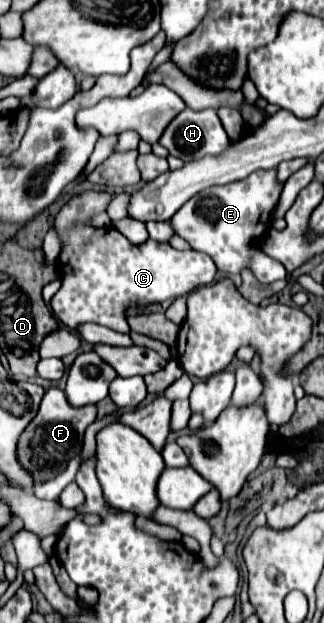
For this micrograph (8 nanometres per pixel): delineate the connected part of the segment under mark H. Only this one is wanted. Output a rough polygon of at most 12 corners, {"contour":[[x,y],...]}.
{"contour":[[186,107],[158,143],[188,161],[222,153],[230,139],[214,109]]}

